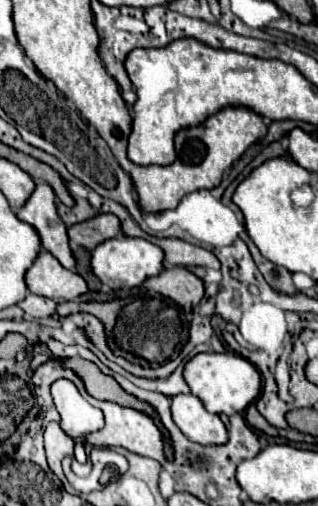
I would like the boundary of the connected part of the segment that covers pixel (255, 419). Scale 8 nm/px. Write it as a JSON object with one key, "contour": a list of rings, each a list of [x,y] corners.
{"contour":[[[251,405],[251,407],[247,409],[245,419],[247,419],[247,423],[249,423],[253,429],[257,429],[257,431],[269,435],[269,437],[279,437],[279,435],[283,437],[283,431],[281,431],[281,429],[275,429],[273,425],[269,425],[269,423],[259,415],[259,411],[255,409],[255,405]]]}

